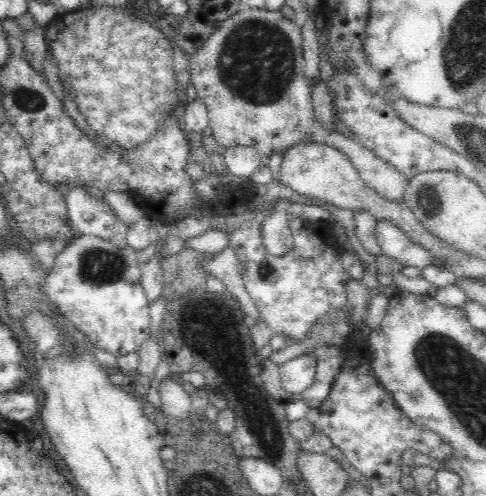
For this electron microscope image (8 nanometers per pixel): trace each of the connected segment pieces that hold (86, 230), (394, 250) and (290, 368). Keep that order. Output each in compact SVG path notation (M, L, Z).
M72 187L65 196L66 212L73 232L98 236L125 246L127 225L125 225L104 201L90 196L83 187Z
M376 218L375 237L381 246L381 251L390 258L395 258L404 264L420 269L434 265L430 253L422 245L415 243L405 232L402 232L393 222Z
M298 356L279 365L281 387L288 394L302 394L314 380L316 361L314 357Z

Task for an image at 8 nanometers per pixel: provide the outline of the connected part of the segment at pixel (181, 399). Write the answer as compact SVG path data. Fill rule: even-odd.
M173 376L161 380L159 386L163 413L170 419L188 420L191 411L191 395L182 389Z

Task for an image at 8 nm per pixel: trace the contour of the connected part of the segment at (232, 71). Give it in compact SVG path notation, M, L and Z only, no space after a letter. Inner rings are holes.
M242 8L236 14L224 19L210 34L208 40L204 41L200 50L194 56L189 56L188 60L192 75L191 84L197 92L198 100L202 101L208 109L208 128L213 131L213 137L220 146L226 149L237 146L254 147L262 157L282 154L298 144L326 144L344 153L358 171L360 179L378 195L390 201L403 200L407 177L354 138L346 137L324 126L316 118L311 84L306 78L307 67L302 50L301 29L292 22L292 19L284 18L279 10Z

